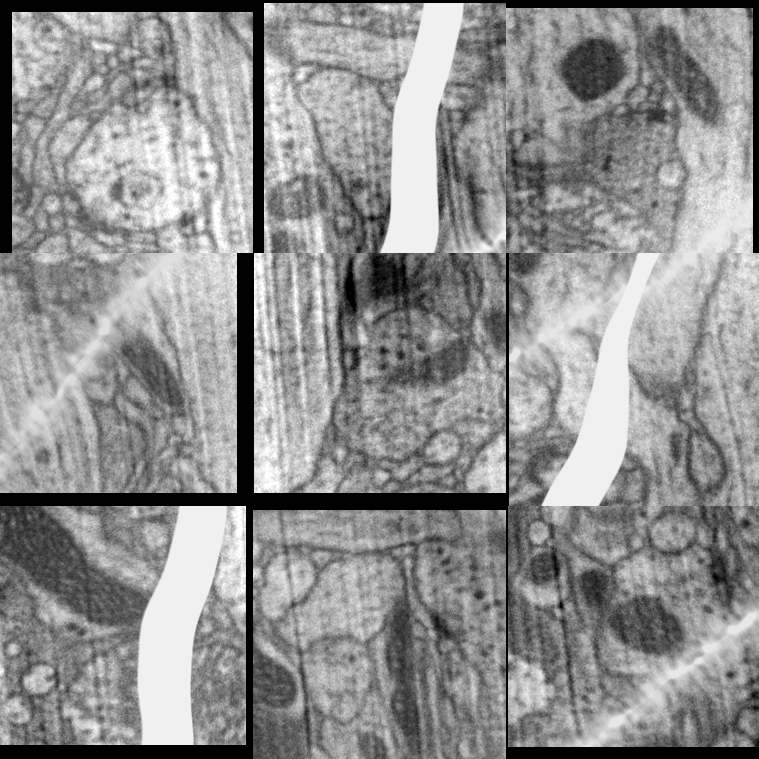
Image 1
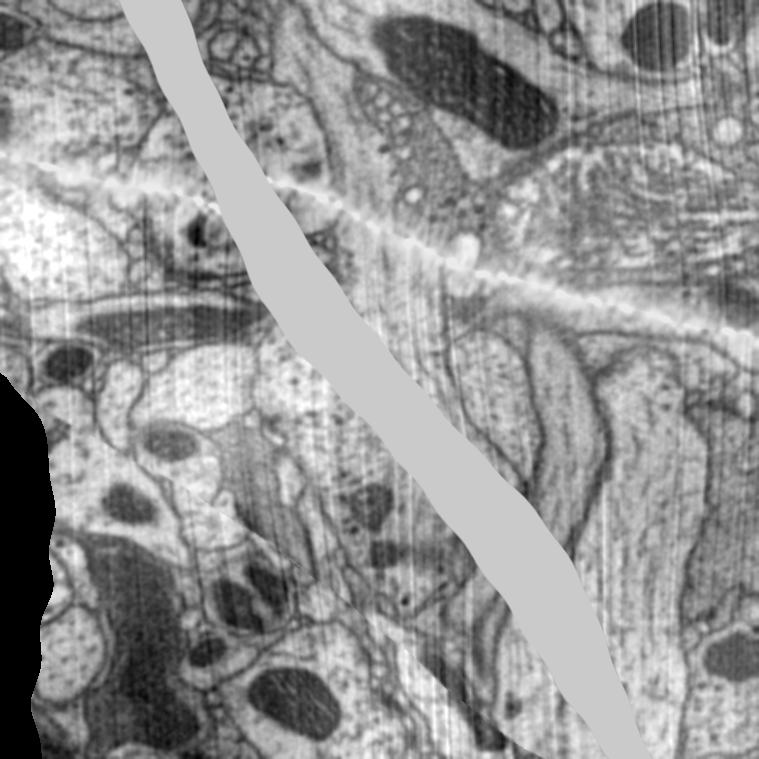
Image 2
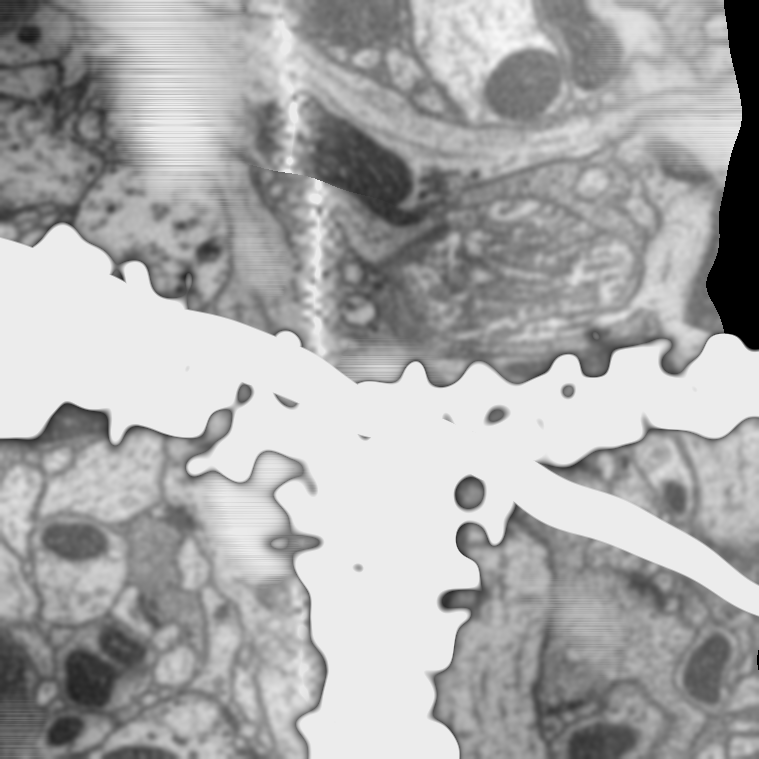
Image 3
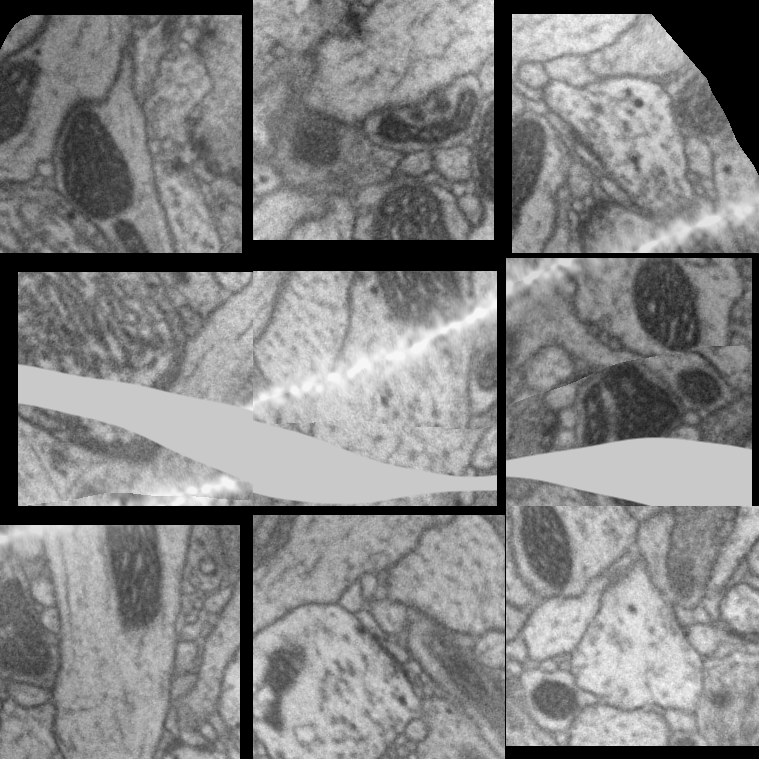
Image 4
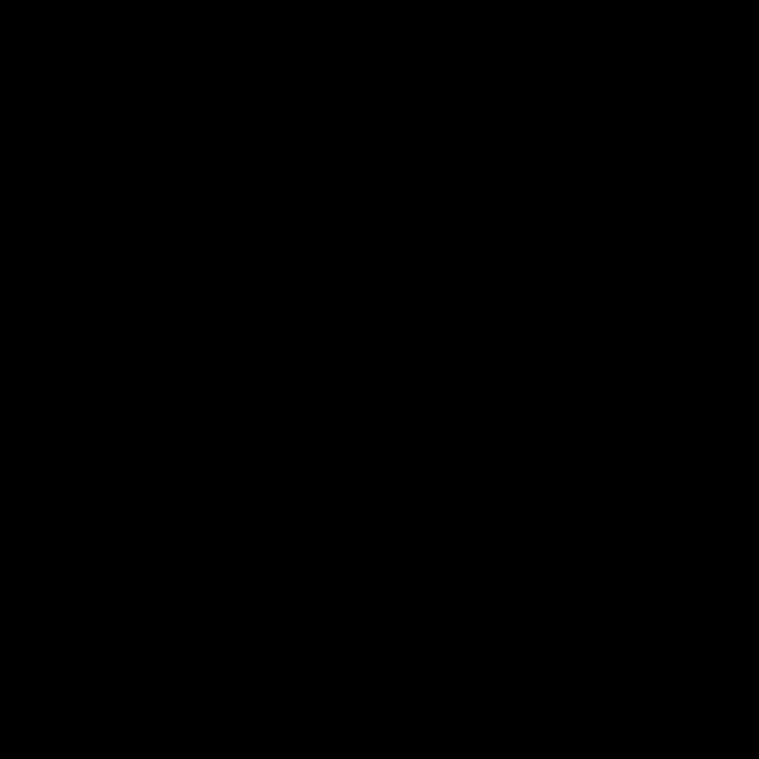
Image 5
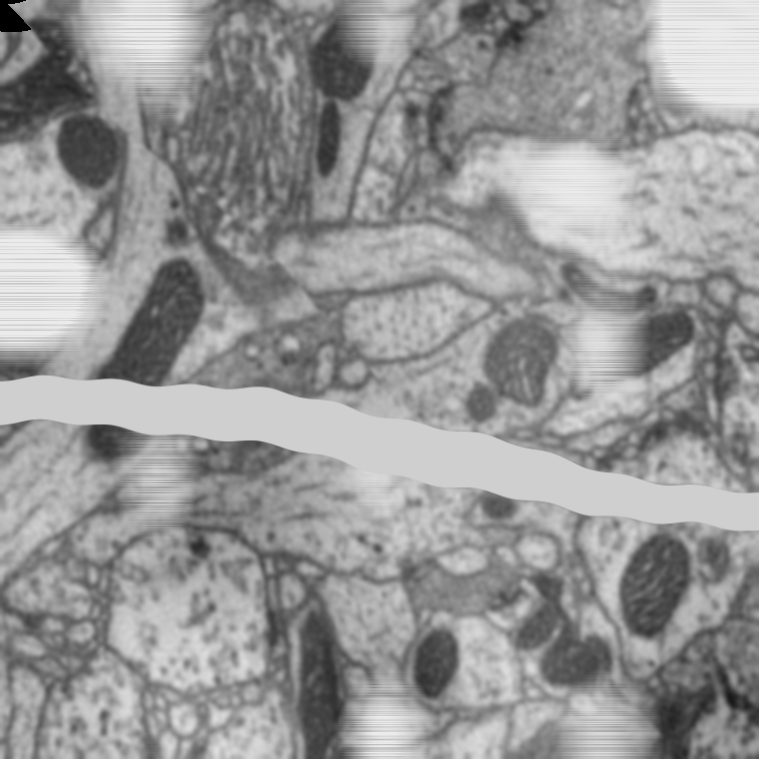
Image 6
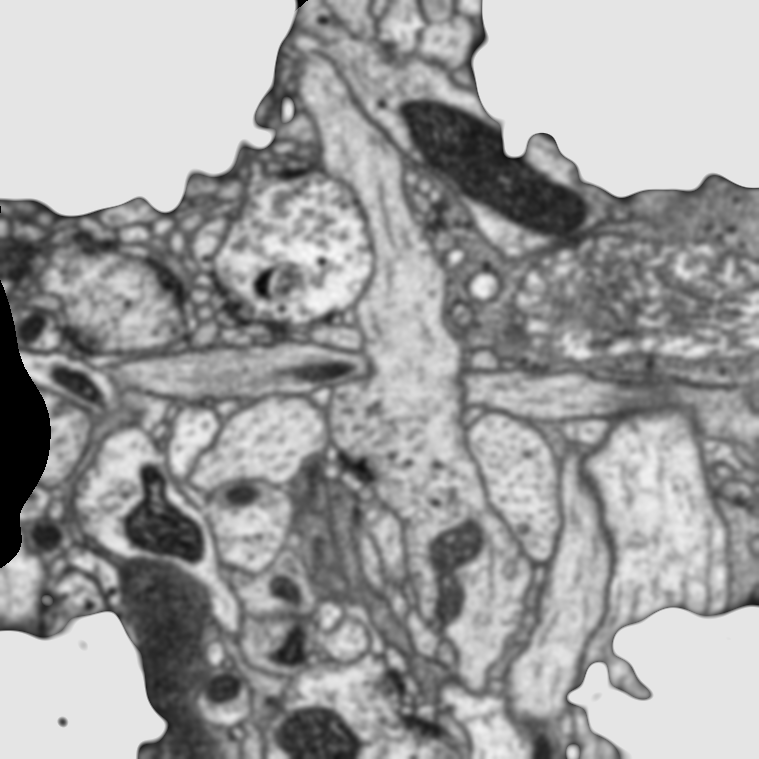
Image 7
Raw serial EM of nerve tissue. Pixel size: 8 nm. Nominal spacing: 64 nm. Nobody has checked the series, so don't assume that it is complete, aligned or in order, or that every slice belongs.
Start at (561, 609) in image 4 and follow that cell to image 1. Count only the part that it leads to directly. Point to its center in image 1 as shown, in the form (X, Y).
(291, 575)

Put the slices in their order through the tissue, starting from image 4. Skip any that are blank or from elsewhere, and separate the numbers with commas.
4, 6, 3, 2, 7, 1

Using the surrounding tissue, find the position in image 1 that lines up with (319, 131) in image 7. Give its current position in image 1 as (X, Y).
(170, 40)

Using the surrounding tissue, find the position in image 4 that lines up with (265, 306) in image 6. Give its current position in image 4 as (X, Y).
(176, 474)

